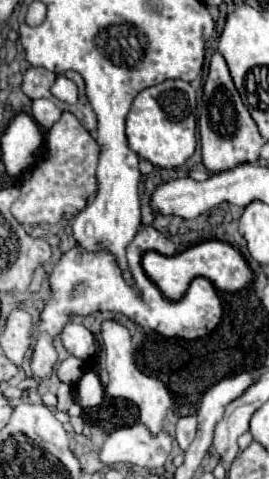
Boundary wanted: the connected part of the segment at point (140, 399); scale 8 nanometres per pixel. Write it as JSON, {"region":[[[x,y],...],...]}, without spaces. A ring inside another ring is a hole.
{"region":[[[105,319],[101,323],[101,337],[105,343],[105,351],[107,351],[107,373],[109,373],[109,383],[105,387],[105,393],[109,397],[123,397],[129,399],[133,403],[137,403],[139,413],[141,413],[141,421],[153,431],[157,433],[163,427],[163,417],[171,405],[171,393],[169,389],[155,377],[143,375],[133,361],[133,347],[131,347],[131,333],[129,329],[115,321],[115,319]]]}

